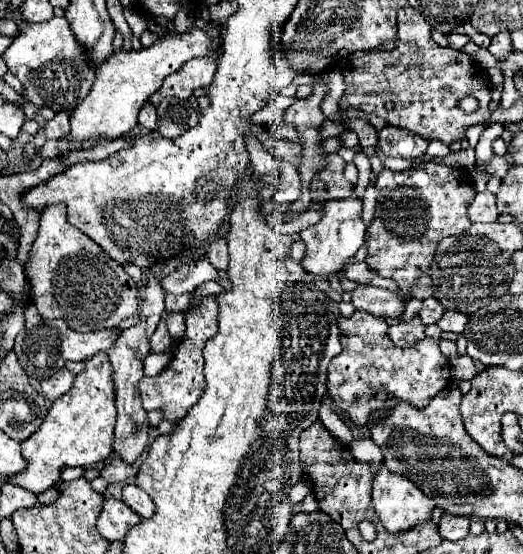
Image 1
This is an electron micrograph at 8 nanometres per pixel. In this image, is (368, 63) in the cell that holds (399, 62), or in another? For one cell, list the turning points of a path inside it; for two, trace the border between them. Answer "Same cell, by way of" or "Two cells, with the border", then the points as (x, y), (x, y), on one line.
Same cell, by way of (383, 61)

